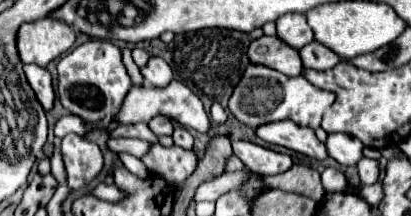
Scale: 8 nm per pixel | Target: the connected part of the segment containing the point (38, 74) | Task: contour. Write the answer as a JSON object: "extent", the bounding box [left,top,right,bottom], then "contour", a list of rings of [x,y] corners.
{"extent":[23,65,55,111],"contour":[[[23,65],[23,71],[25,71],[27,81],[29,81],[31,89],[35,91],[39,103],[43,105],[43,109],[51,111],[53,103],[55,103],[55,91],[51,85],[49,71],[45,67],[39,67],[39,65]]]}

